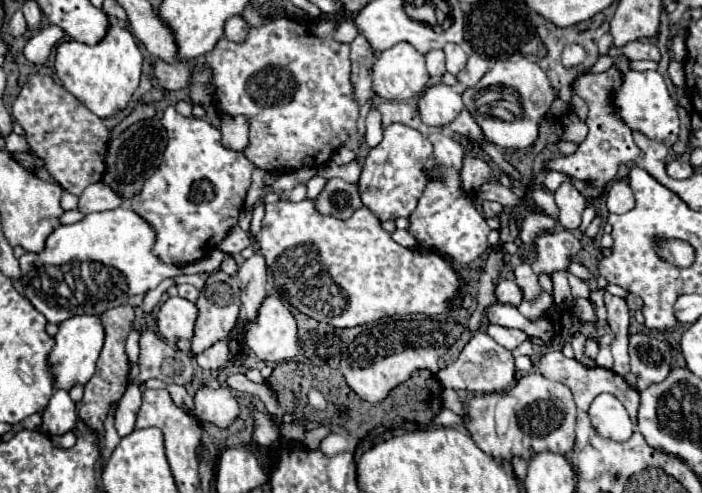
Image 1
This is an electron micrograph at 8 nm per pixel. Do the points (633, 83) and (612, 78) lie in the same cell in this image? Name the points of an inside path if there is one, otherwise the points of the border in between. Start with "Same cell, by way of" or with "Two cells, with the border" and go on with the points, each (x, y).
Two cells, with the border (614, 63), (624, 73), (624, 81), (614, 92), (613, 103), (617, 107), (617, 113), (625, 119), (626, 124), (633, 131)

